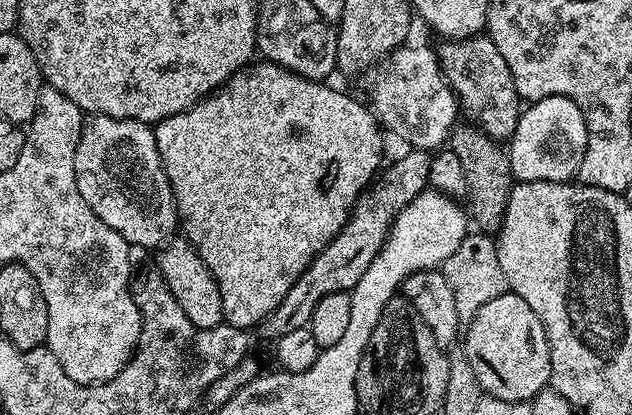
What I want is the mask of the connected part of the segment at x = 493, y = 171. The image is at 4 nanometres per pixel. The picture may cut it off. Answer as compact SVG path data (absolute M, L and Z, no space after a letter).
M479 126L453 128L450 149L454 154L458 154L458 159L462 162L466 199L468 198L466 208L475 227L485 234L499 233L500 223L504 221L506 214L506 202L510 198L510 190L514 183L507 151L497 141L491 140Z

